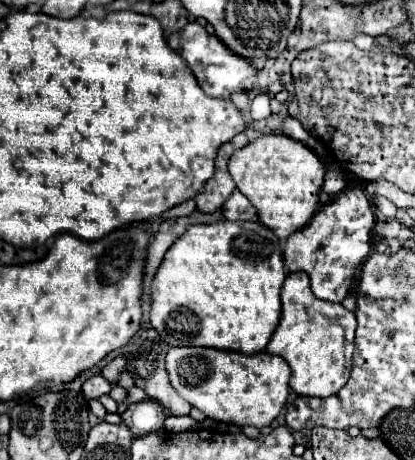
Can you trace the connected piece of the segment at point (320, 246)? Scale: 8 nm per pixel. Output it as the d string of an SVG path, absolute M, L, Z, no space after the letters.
M359 187L341 191L333 200L319 209L311 221L287 239L283 259L291 273L303 271L311 279L311 289L317 299L341 303L355 287L361 265L371 253L371 231L375 215L367 194Z

